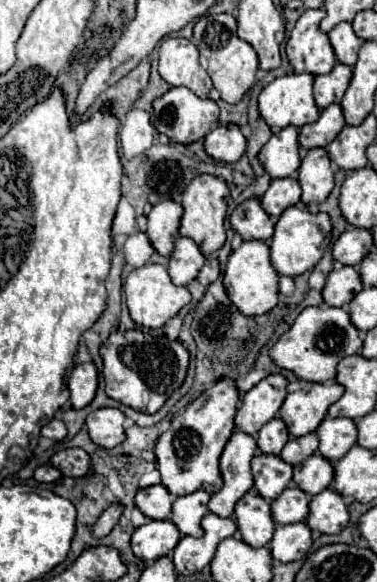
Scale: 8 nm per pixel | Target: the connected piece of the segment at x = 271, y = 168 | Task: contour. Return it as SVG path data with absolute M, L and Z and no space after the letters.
M284 127L270 137L270 141L258 153L260 165L272 179L296 177L300 167L300 147L298 147L298 129Z

